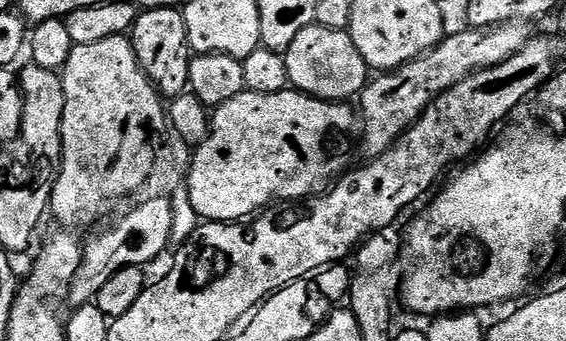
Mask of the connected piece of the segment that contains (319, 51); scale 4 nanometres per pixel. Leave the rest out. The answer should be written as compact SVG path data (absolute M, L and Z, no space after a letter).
M315 22L308 29L300 29L300 34L292 40L284 54L290 87L303 95L327 101L350 101L368 83L366 62L360 49L356 49L349 30L324 29Z

